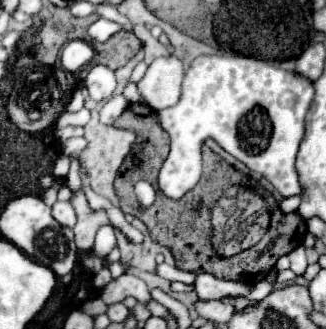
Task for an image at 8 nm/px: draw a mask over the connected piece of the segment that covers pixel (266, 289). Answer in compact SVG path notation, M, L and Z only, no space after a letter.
M262 280L255 284L254 289L251 294L246 295L245 297L249 300L261 301L267 295L269 295L274 290L274 285L269 283L267 280Z

